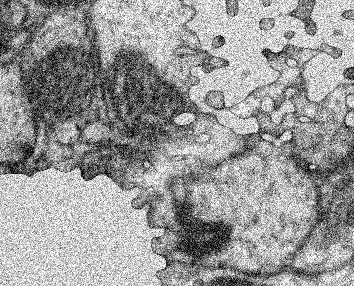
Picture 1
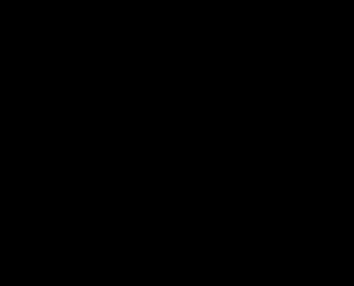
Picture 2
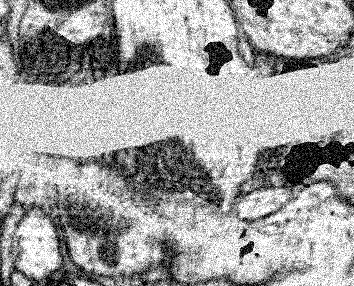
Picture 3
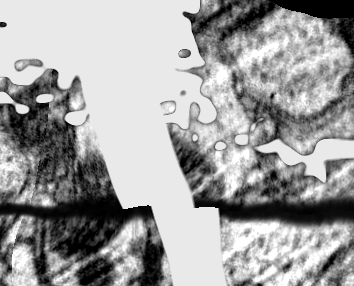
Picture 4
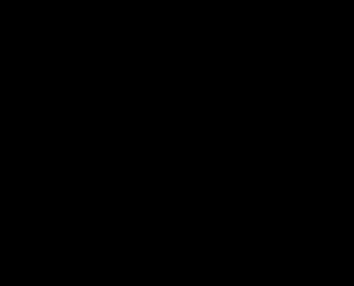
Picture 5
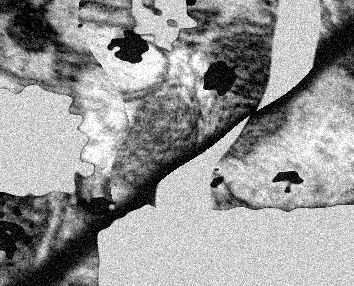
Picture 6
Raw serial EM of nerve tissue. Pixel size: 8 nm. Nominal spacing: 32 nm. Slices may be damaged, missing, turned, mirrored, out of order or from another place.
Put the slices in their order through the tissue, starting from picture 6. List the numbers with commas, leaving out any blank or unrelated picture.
6, 1, 3, 4

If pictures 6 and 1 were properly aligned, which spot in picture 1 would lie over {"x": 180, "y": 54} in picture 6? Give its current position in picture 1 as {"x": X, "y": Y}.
{"x": 55, "y": 153}

